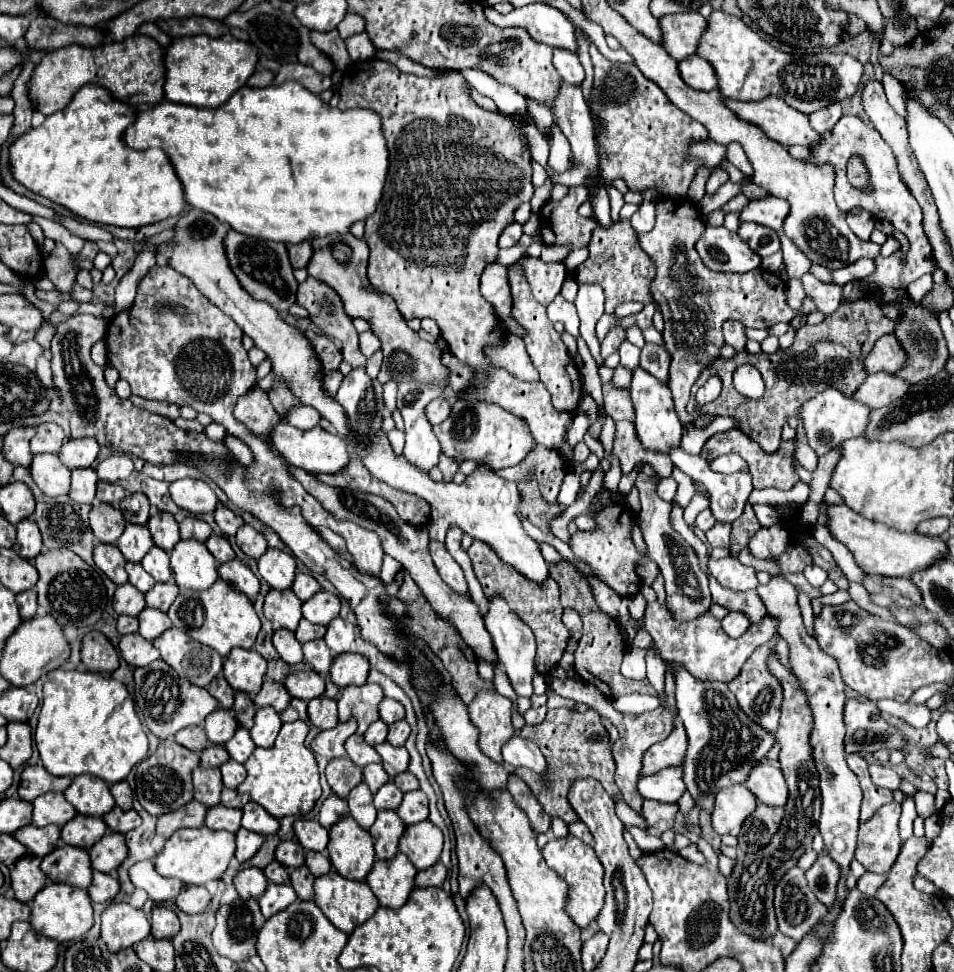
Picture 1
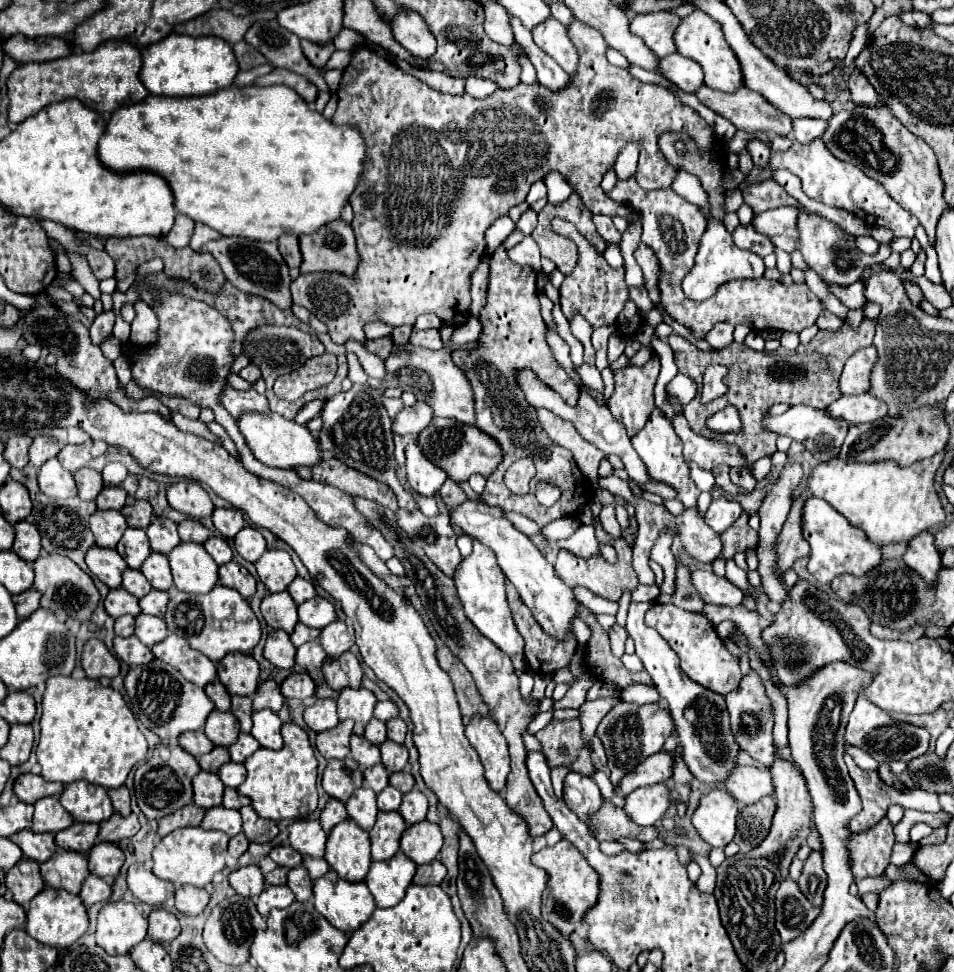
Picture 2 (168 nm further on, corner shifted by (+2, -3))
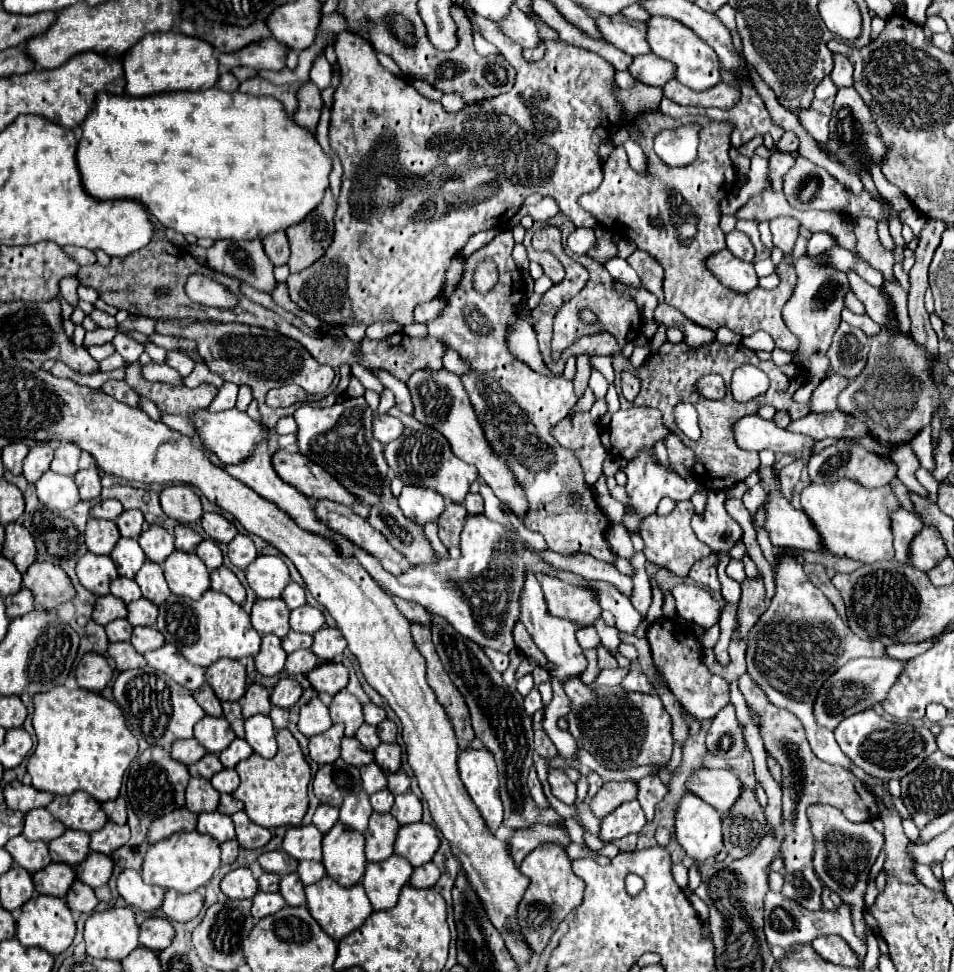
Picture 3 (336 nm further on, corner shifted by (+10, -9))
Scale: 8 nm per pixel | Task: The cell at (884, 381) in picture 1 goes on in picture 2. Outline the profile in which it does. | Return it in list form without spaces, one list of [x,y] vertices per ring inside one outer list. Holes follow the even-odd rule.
[[[868,392],[860,396],[842,396],[840,400],[832,402],[826,410],[830,416],[846,420],[850,426],[874,422],[888,414],[888,406],[876,400],[874,396],[870,396]]]

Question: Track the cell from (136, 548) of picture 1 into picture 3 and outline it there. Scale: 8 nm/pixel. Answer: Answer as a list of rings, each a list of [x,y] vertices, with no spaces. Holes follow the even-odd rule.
[[[120,538],[114,546],[114,550],[110,552],[110,558],[114,560],[118,574],[126,576],[126,578],[134,578],[136,572],[142,568],[142,562],[146,560],[138,540],[134,538]]]

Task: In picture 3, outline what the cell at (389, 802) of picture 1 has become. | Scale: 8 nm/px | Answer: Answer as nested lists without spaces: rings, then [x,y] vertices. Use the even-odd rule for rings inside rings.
[[[380,790],[374,796],[370,796],[370,804],[372,804],[374,812],[390,812],[390,808],[394,804],[394,796],[388,790]]]

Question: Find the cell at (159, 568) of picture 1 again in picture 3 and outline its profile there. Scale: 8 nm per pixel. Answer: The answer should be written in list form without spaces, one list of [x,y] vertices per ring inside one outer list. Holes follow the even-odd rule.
[[[146,560],[134,580],[138,582],[138,586],[142,590],[142,596],[154,604],[162,604],[170,596],[170,590],[166,586],[166,580],[162,574],[162,566],[156,562]]]

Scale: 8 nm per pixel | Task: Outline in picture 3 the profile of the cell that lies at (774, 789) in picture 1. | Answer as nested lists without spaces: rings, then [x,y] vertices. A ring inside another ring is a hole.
[[[720,768],[696,770],[686,782],[686,786],[690,792],[704,798],[704,802],[714,806],[722,814],[726,814],[736,804],[744,788],[742,780],[734,772]]]

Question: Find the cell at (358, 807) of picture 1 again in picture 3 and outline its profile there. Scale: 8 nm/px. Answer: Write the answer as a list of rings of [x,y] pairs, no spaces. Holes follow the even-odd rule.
[[[358,792],[358,794],[348,794],[340,806],[340,822],[346,826],[364,832],[368,828],[368,818],[372,814],[372,806],[368,802],[368,794]]]

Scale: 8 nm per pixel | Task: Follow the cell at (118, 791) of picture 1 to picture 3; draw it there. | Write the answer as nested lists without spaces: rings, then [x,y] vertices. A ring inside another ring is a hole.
[[[124,798],[104,802],[102,808],[108,814],[108,820],[112,820],[116,824],[126,824],[126,802],[124,802]]]

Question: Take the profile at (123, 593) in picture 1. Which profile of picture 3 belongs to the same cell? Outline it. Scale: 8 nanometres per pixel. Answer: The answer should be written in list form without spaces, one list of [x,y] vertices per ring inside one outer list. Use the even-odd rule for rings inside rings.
[[[112,594],[98,596],[98,600],[94,604],[92,618],[94,618],[94,622],[98,622],[102,626],[106,626],[108,622],[112,622],[116,618],[126,618],[126,604]]]

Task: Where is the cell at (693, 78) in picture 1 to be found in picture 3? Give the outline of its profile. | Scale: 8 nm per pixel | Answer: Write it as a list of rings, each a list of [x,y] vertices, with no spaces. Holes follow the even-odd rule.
[[[656,54],[636,56],[628,70],[636,80],[640,80],[648,86],[660,86],[662,88],[666,82],[676,78],[676,66],[664,58],[658,58]]]

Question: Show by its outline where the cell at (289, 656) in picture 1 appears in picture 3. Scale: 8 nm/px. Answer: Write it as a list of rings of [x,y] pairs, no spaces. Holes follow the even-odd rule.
[[[268,634],[262,638],[262,646],[260,652],[256,654],[256,670],[264,676],[274,676],[278,672],[284,670],[284,662],[286,662],[286,652],[280,646],[280,638]]]

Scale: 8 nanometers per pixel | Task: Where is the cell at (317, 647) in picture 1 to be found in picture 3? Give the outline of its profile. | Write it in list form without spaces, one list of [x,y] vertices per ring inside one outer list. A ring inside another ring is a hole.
[[[296,650],[286,660],[286,672],[290,676],[294,674],[308,674],[308,670],[318,666],[318,658],[312,654],[312,650]]]

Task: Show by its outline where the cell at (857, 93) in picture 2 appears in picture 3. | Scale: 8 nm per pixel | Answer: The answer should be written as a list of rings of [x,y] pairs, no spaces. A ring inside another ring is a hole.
[[[834,54],[834,70],[832,70],[830,76],[832,76],[832,80],[834,80],[834,84],[838,88],[850,88],[850,86],[854,86],[852,64],[842,54]]]

